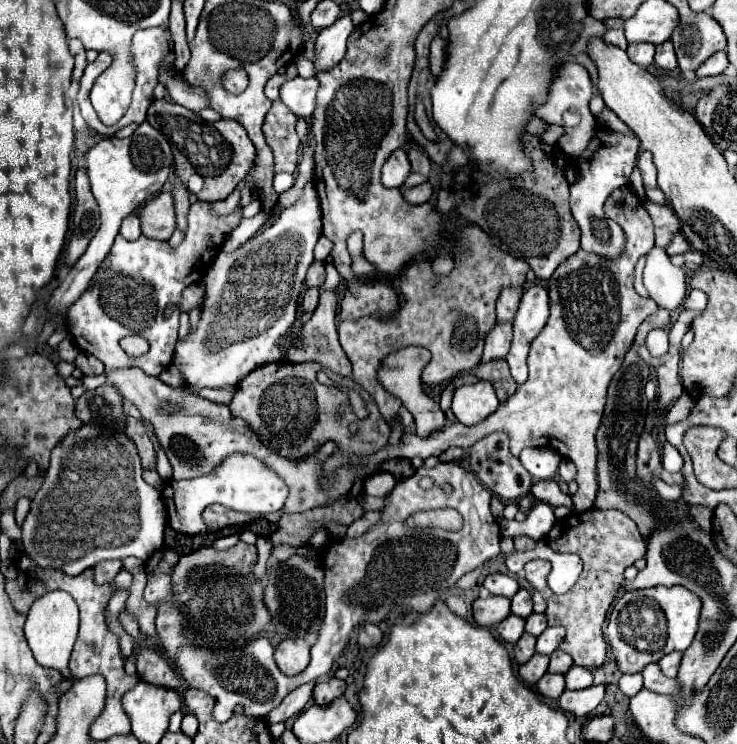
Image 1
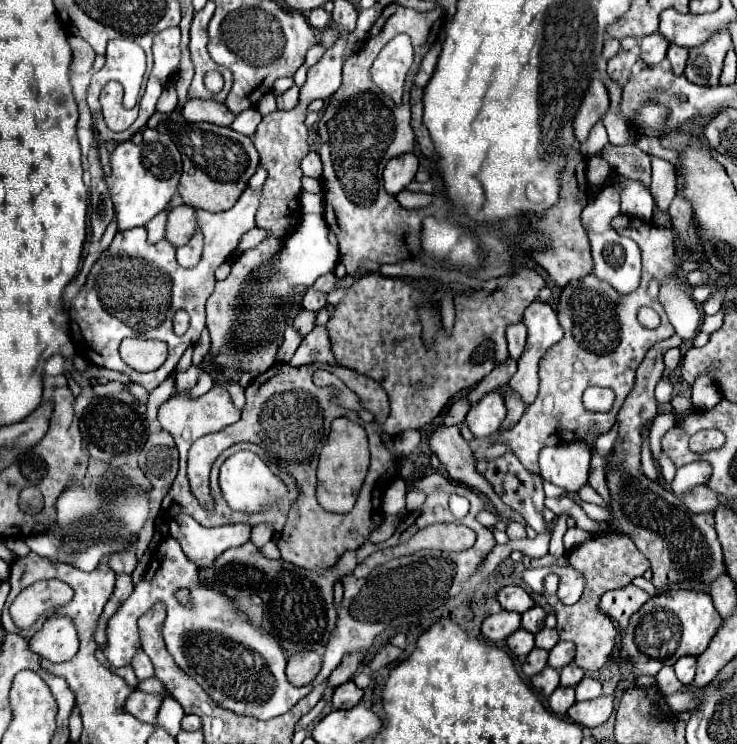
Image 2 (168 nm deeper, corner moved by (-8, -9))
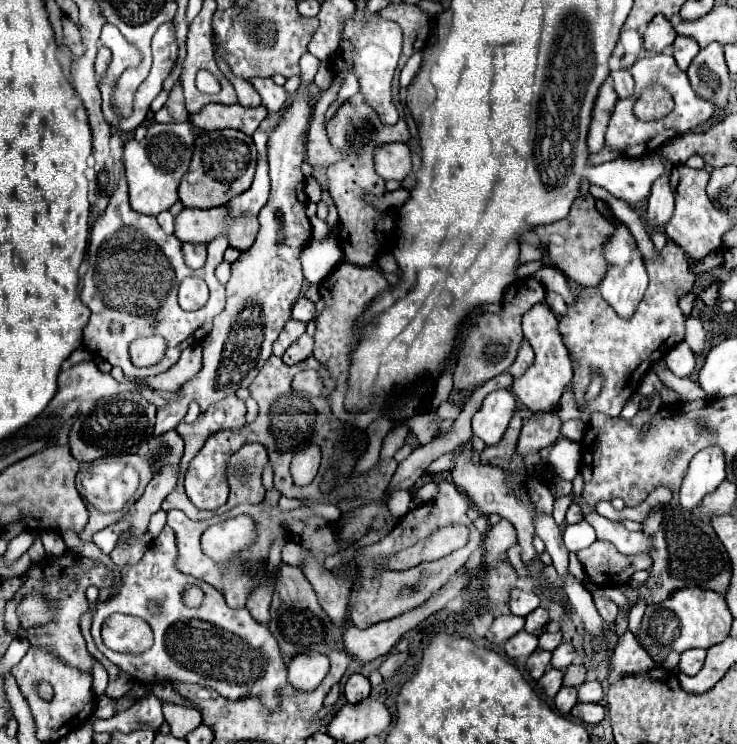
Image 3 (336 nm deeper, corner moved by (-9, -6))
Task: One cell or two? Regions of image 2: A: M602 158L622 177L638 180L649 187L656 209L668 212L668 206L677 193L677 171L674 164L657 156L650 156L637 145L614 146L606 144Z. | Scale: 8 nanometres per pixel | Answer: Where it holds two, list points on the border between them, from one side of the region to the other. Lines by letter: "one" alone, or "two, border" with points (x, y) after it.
A: two, border (651, 156), (651, 171), (649, 186)

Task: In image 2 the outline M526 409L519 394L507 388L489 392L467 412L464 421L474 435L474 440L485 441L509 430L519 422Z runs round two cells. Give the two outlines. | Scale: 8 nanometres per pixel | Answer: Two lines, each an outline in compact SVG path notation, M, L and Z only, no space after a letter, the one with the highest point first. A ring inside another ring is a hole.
M507 388L507 390L503 392L503 395L506 405L506 417L501 424L499 434L513 428L513 426L519 422L519 419L523 416L526 409L526 404L522 398L513 390Z
M503 390L489 392L476 406L467 412L464 421L474 435L474 440L485 441L499 434L501 424L506 417L506 405Z

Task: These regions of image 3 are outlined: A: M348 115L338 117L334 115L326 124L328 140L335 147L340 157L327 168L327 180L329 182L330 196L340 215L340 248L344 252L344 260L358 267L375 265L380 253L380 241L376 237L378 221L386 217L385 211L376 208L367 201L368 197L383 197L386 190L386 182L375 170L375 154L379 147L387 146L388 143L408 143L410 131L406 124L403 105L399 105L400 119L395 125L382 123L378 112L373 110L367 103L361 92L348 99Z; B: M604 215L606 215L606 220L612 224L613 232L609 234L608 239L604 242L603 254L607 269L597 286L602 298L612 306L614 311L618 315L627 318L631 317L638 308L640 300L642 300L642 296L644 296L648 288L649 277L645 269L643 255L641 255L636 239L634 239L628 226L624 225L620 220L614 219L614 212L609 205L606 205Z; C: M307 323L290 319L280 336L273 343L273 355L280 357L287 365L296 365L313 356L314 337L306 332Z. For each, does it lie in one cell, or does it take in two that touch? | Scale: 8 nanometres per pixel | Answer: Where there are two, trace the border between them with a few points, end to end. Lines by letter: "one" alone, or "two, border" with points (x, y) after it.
A: one
B: one
C: two, border (304, 333), (283, 353), (282, 357)

